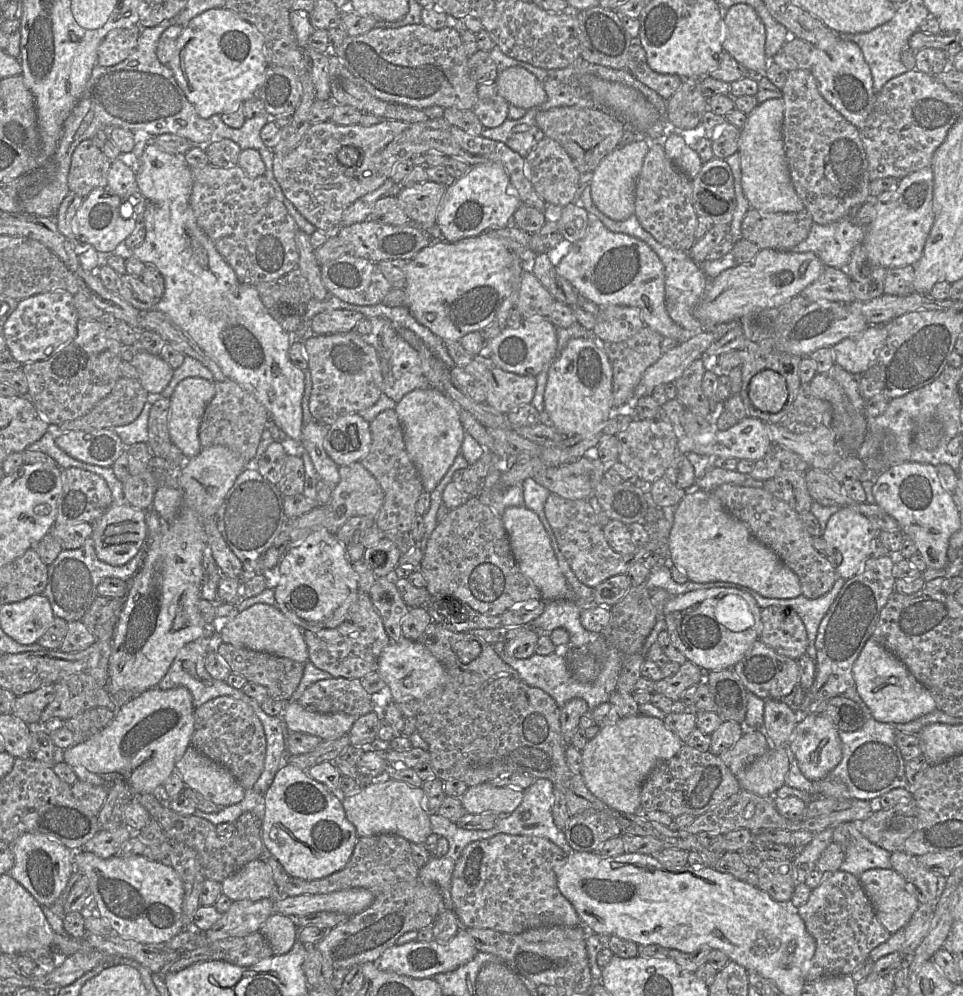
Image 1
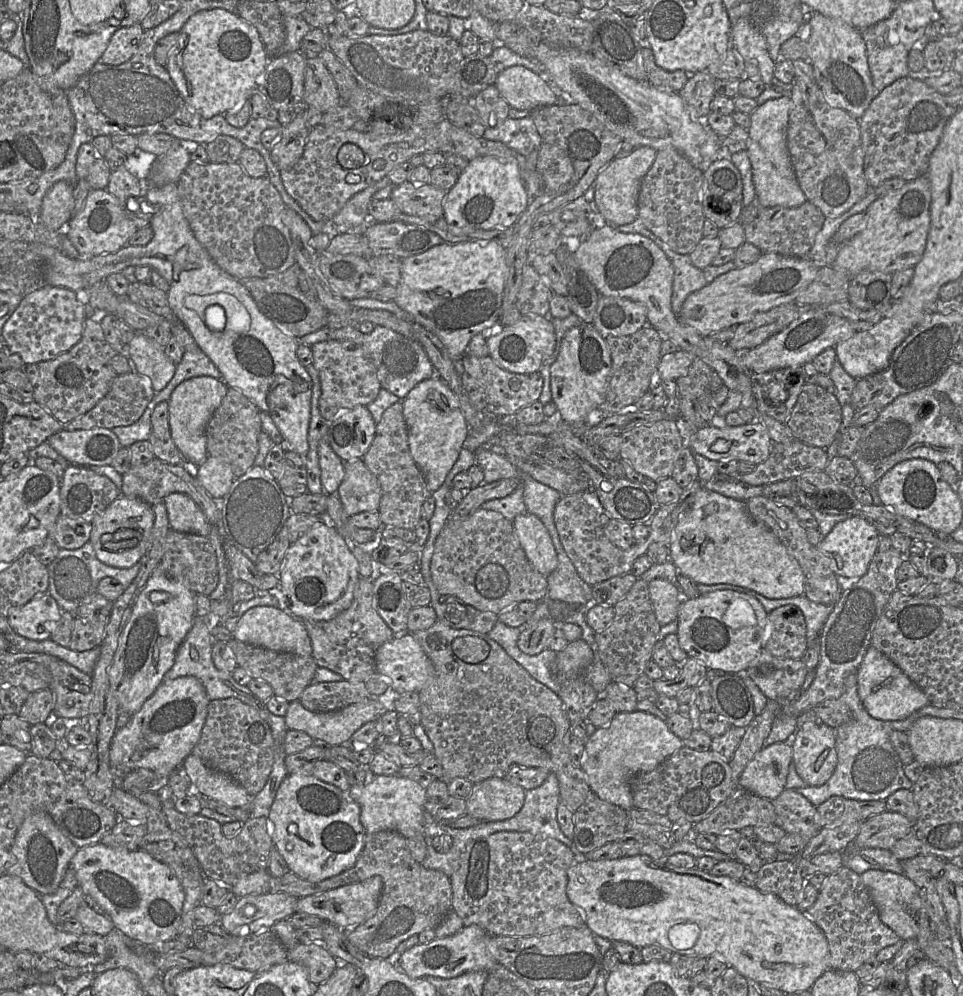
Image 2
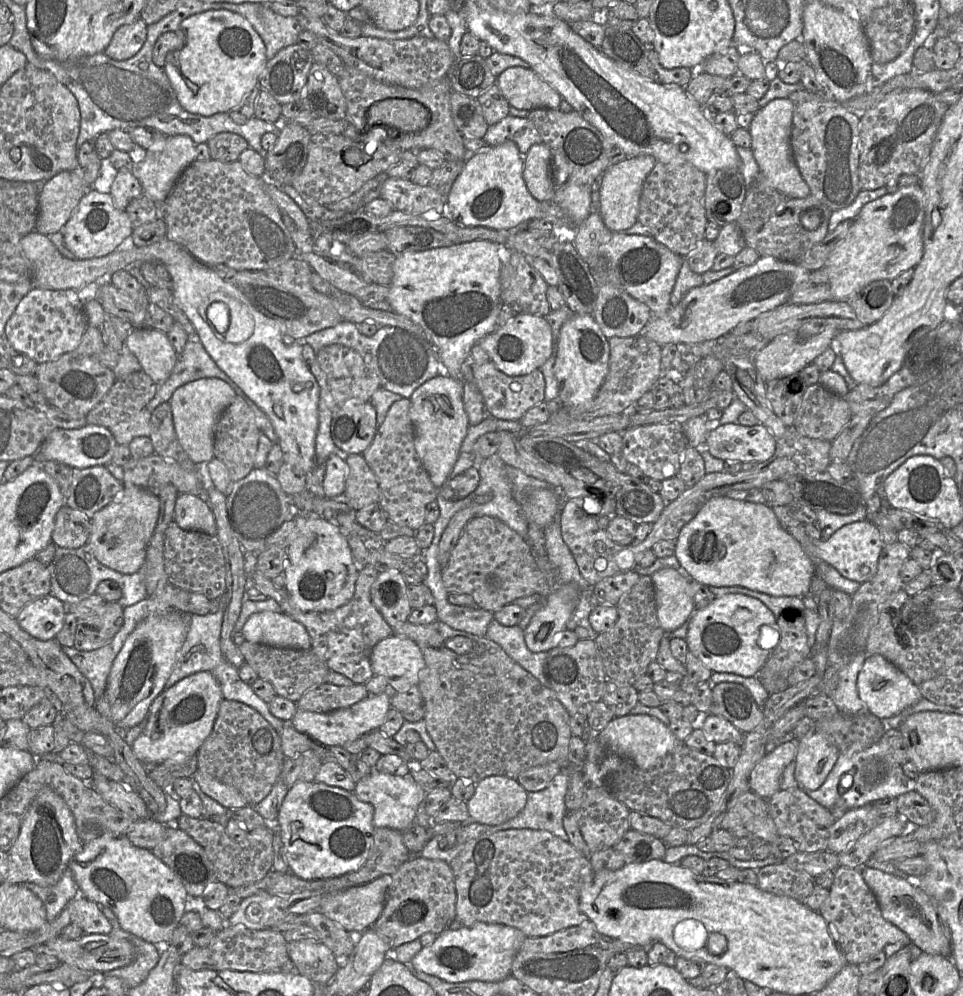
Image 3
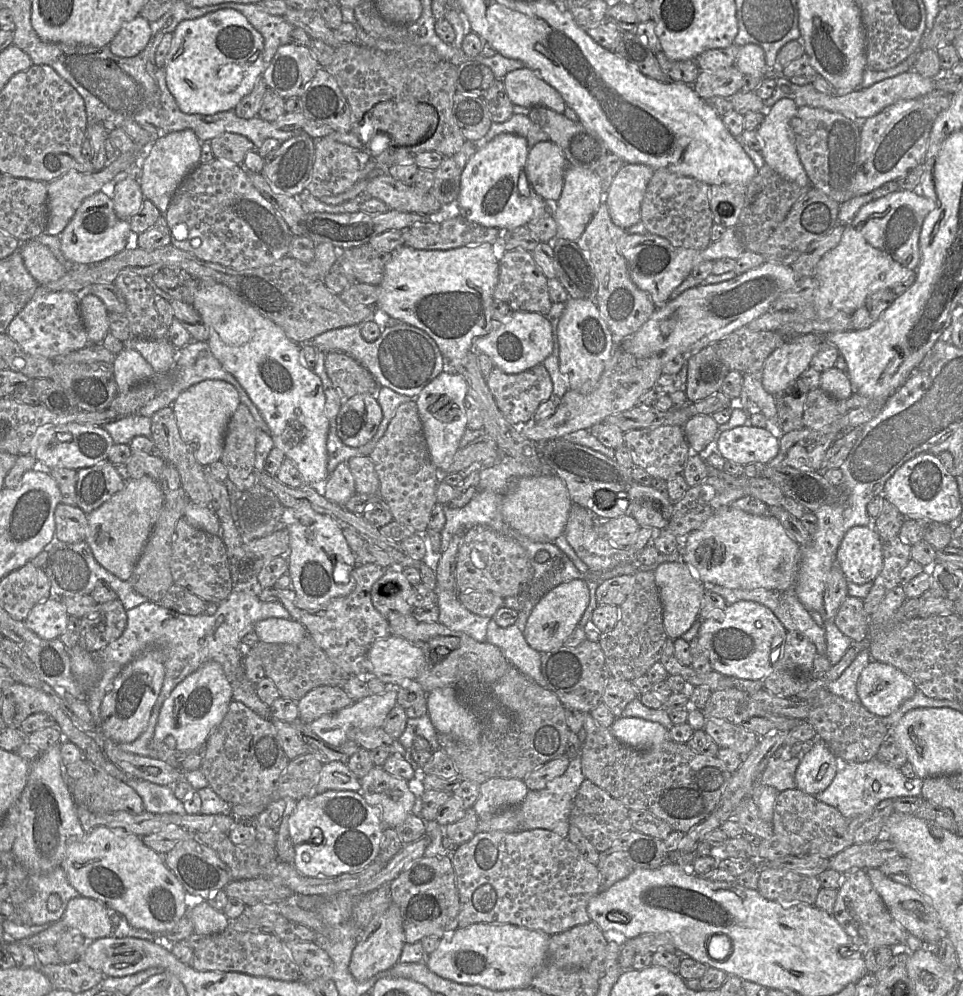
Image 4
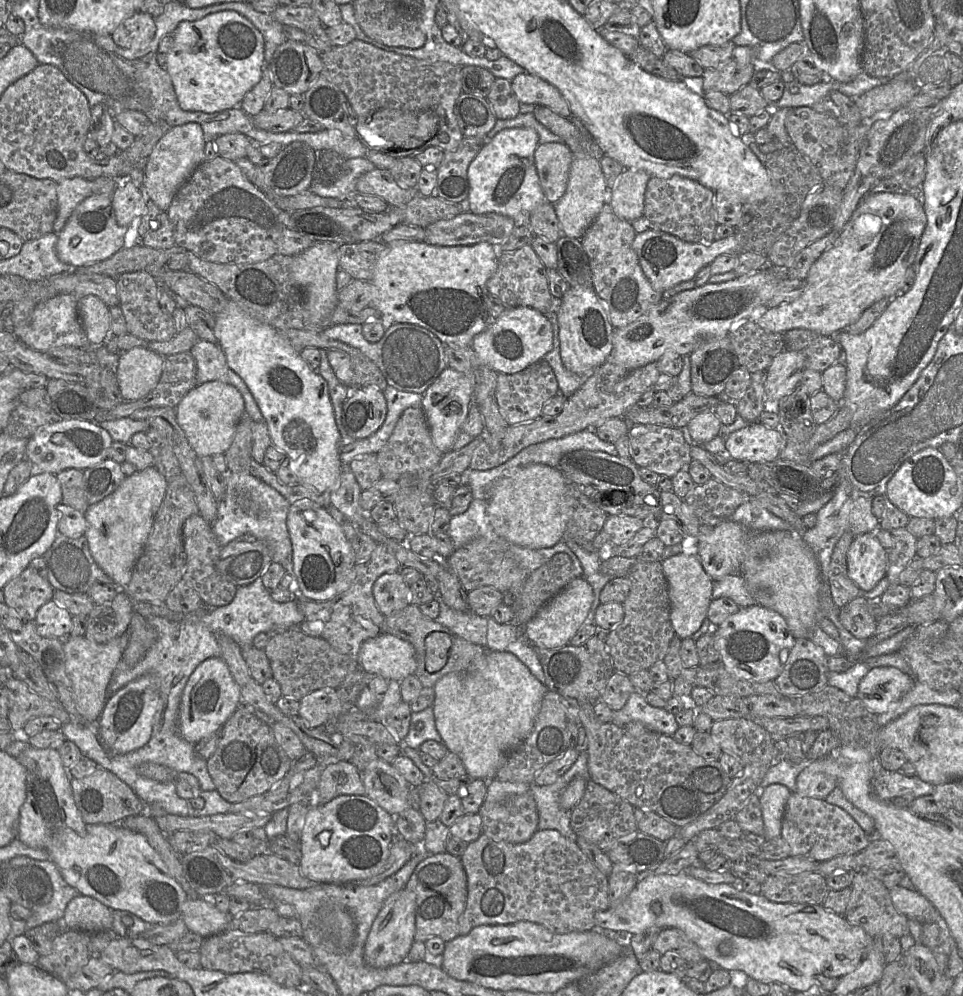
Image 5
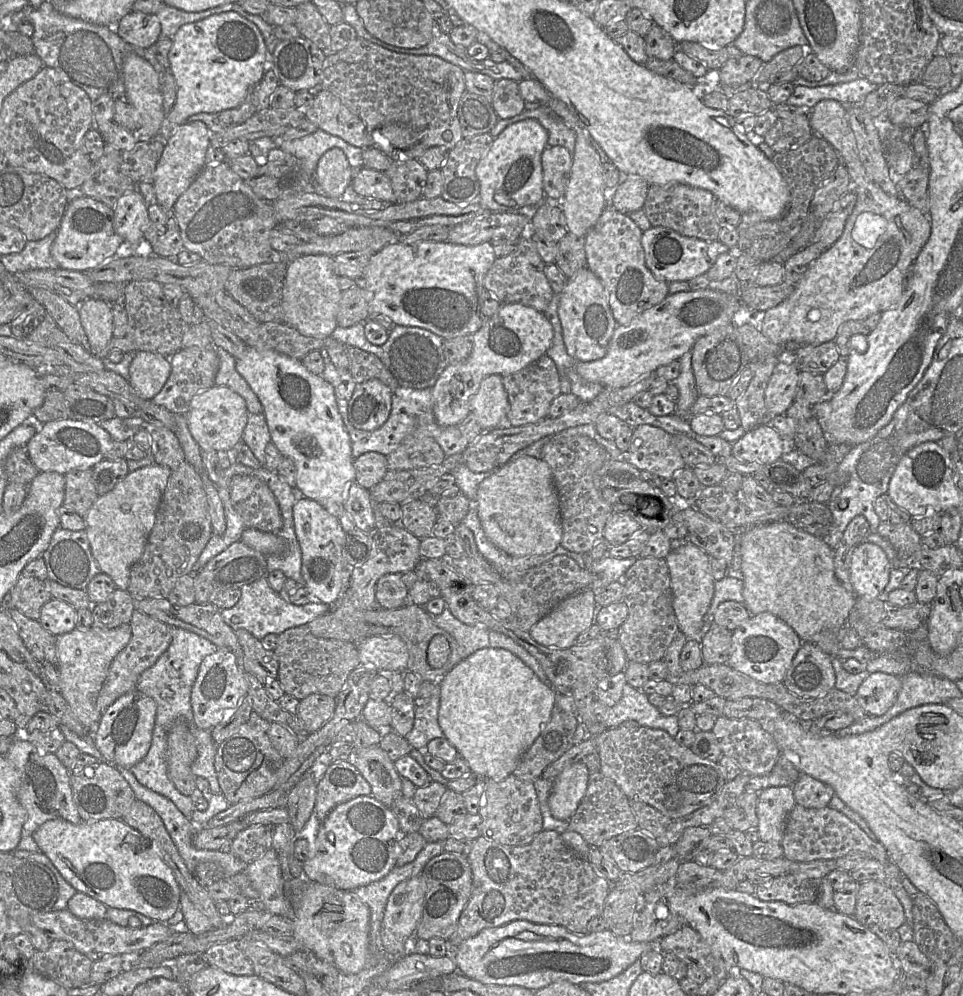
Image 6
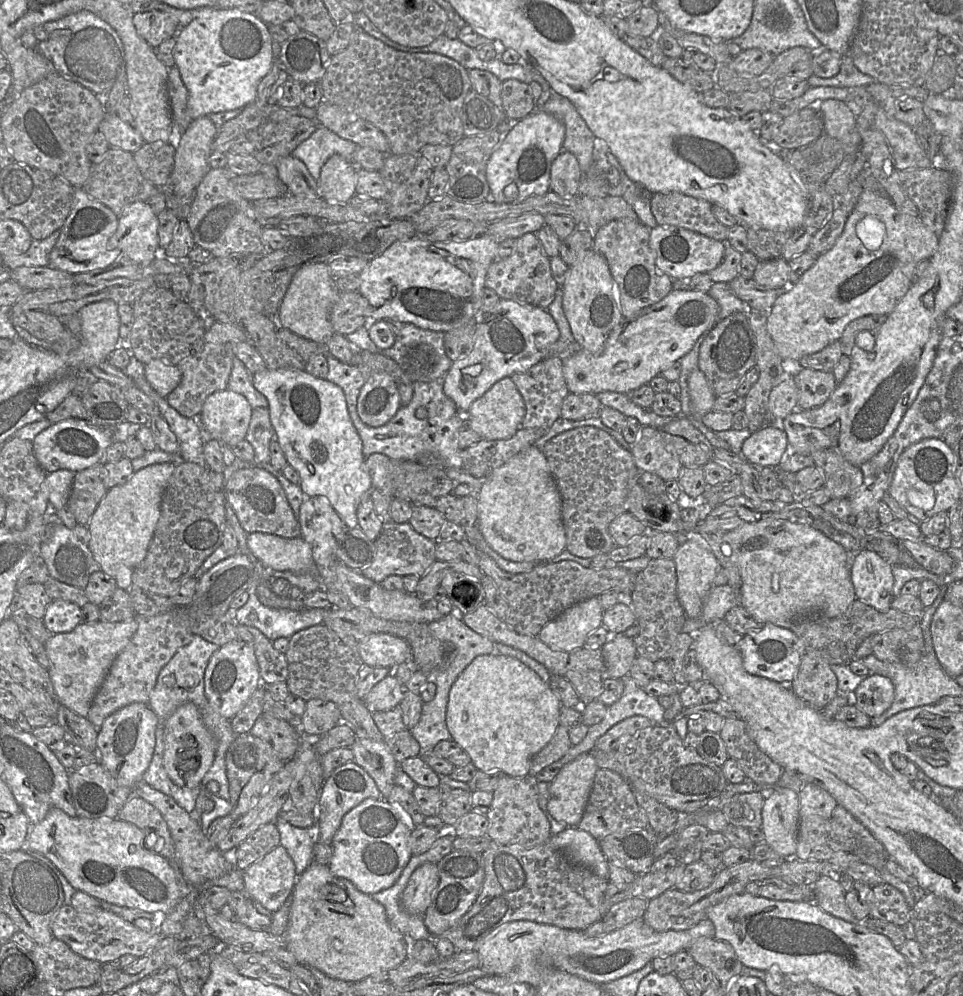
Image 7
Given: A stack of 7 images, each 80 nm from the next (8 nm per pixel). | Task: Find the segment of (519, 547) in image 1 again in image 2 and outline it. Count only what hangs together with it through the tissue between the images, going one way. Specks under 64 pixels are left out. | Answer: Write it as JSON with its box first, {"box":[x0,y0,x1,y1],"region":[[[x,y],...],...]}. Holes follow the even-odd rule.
{"box":[512,512,558,577],"region":[[[528,512],[517,515],[512,524],[528,560],[547,577],[558,565],[548,530],[537,516]]]}

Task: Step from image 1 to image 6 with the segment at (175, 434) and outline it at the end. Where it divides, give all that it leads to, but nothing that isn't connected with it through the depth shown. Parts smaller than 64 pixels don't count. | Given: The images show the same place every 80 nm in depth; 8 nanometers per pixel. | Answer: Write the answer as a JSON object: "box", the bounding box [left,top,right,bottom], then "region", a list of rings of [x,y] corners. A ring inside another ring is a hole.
{"box":[186,385,248,451],"region":[[[214,385],[193,397],[186,418],[189,431],[202,450],[231,451],[242,442],[248,415],[243,397],[228,387]]]}

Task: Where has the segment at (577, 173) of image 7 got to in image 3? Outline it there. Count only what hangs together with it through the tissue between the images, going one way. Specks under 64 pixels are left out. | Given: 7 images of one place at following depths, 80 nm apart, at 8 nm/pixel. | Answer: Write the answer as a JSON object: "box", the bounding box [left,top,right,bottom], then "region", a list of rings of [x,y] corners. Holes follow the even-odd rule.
{"box":[523,143,556,201],"region":[[[544,143],[534,144],[523,159],[523,179],[529,193],[538,201],[552,201],[556,186],[551,177],[549,147]]]}

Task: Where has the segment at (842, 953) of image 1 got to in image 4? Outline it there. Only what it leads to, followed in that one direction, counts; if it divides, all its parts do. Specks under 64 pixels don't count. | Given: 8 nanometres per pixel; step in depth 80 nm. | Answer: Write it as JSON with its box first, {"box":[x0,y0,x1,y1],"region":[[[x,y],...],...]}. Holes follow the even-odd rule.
{"box":[832,869,909,956],"region":[[[865,869],[843,873],[832,915],[864,956],[874,948],[906,943],[909,933],[891,916]]]}

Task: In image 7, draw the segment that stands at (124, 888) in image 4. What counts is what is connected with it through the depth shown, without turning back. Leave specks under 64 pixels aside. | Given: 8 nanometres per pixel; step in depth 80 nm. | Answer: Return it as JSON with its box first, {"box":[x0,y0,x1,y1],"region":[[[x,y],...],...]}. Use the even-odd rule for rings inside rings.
{"box":[29,807,181,913],"region":[[[53,807],[46,817],[31,825],[29,849],[49,858],[70,884],[92,897],[145,912],[169,913],[181,900],[171,864],[145,846],[145,833],[119,818],[71,817]]]}

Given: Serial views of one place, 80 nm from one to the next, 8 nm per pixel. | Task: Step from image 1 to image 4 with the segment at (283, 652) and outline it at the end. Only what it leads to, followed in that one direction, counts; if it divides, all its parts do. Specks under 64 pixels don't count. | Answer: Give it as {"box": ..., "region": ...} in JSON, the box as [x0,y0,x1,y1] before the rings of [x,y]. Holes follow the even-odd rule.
{"box":[253,618,308,644],"region":[[[268,618],[259,621],[253,632],[261,642],[278,644],[296,644],[308,635],[301,623],[283,618]]]}

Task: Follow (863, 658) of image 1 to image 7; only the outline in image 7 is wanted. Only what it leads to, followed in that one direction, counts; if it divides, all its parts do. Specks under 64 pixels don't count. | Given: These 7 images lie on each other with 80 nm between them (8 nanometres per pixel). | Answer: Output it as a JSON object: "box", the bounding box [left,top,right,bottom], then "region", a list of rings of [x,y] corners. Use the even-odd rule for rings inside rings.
{"box":[855,675,895,718],"region":[[[882,675],[867,676],[855,690],[856,707],[870,718],[888,710],[895,699],[892,681]]]}

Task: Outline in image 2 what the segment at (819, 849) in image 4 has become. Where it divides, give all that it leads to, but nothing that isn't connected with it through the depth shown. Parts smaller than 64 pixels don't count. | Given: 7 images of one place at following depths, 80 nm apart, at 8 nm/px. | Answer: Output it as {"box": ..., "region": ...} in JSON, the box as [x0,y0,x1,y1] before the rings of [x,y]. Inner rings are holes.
{"box":[772,789,821,842],"region":[[[785,789],[772,803],[776,813],[776,825],[787,834],[799,834],[809,842],[821,830],[815,822],[816,806],[802,794]]]}

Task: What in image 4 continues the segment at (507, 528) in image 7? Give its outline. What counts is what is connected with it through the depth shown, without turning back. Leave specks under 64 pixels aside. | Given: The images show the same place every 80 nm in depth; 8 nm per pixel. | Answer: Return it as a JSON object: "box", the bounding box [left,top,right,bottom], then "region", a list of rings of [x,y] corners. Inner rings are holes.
{"box":[502,475,573,543],"region":[[[557,475],[531,476],[519,480],[504,495],[502,516],[504,521],[520,534],[534,542],[554,543],[564,533],[573,502],[564,481]]]}

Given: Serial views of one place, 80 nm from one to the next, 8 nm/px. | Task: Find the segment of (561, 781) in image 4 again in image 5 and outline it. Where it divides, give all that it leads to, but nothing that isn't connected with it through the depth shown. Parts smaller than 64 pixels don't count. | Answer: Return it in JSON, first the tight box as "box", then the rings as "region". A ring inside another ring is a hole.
{"box":[530,751,591,840],"region":[[[581,751],[572,767],[553,784],[544,786],[530,784],[530,792],[539,815],[538,830],[557,830],[564,837],[575,840],[576,835],[570,824],[571,810],[561,807],[560,797],[568,784],[576,777],[582,777],[586,781],[591,780],[586,751]]]}

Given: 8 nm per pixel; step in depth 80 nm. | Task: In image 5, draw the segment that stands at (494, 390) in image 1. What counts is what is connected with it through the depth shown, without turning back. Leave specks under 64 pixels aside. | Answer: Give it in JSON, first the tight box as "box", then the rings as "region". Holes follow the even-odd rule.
{"box":[494,359,559,426],"region":[[[542,359],[515,374],[499,373],[494,397],[506,422],[515,426],[539,418],[543,406],[558,393],[559,386],[554,371],[549,363]]]}

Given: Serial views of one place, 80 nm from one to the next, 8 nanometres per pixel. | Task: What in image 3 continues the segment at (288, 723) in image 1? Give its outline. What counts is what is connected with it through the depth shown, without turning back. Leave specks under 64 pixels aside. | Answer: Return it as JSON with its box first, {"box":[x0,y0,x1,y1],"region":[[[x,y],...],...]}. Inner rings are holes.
{"box":[290,692,391,746],"region":[[[384,692],[378,695],[369,695],[347,708],[333,712],[316,713],[297,709],[290,724],[313,740],[330,746],[342,746],[374,730],[379,730],[390,708],[391,698]]]}

